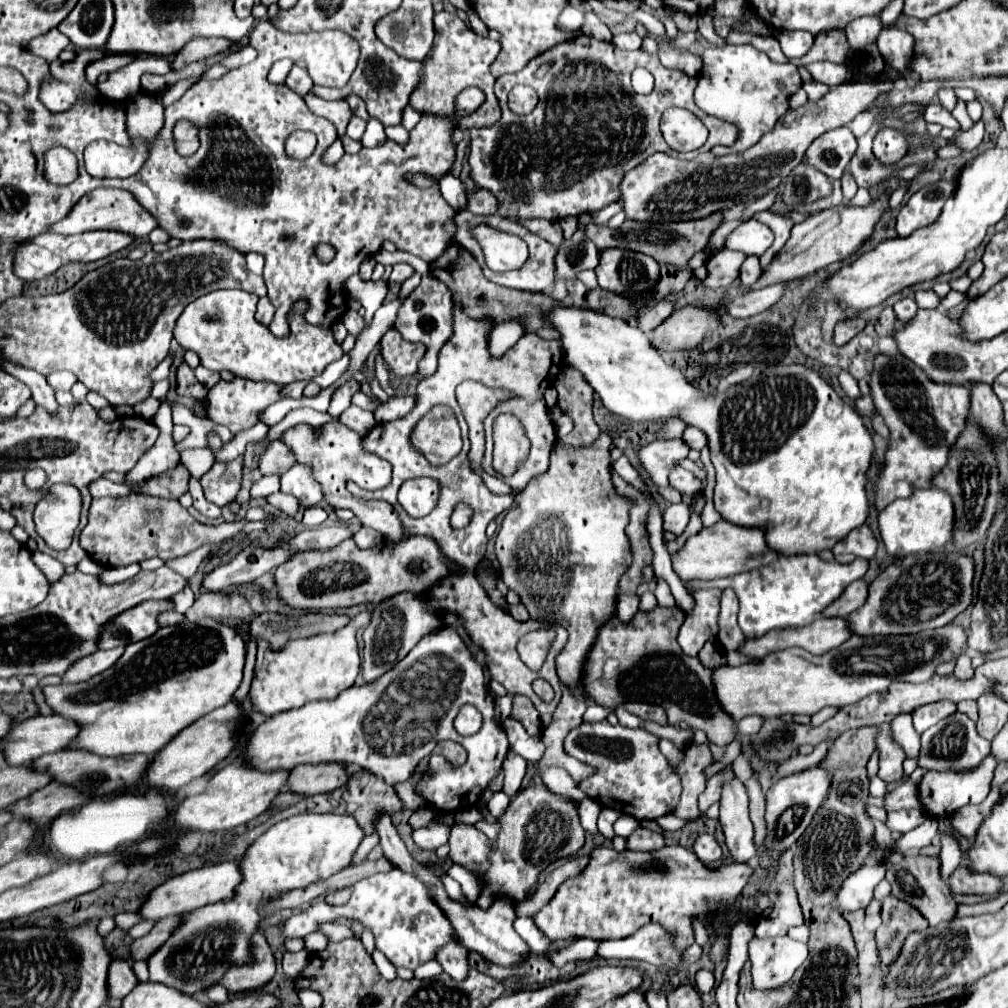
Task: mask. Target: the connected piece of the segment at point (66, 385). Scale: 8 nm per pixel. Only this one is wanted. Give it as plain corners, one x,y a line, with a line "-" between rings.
54,372
48,376
48,382
54,390
70,390
74,386
76,378
70,372

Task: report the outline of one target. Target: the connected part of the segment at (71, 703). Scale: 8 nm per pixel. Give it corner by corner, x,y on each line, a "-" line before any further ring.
202,618
198,622
184,620
176,626
160,628
154,636
128,644
124,656
92,680
44,686
46,702
54,712
68,714
68,718
76,722
86,722
86,730
78,734
74,746
86,746
86,750
94,750
94,754
156,754
186,726
232,700
246,664
246,644
242,636
238,634
236,638
236,634
230,626
214,618

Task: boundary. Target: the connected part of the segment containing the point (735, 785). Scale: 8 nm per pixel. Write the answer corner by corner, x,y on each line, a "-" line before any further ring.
734,778
724,784
720,798
720,824
726,836
728,852
734,862
754,862
754,826
748,816
748,794
746,786

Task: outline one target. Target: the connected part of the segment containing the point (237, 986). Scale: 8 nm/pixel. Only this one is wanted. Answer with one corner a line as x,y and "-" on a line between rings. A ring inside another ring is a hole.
262,930
254,932
254,938
252,938
252,958
254,960
250,964
232,966
218,980
218,984
228,988
230,992
248,992
248,990
256,990
256,988
264,986
266,982
270,982
274,972
276,972
276,964
274,964
272,950
270,950

